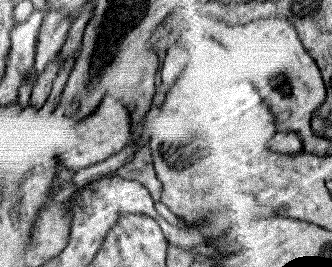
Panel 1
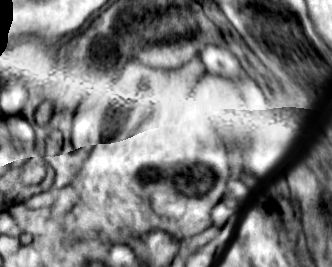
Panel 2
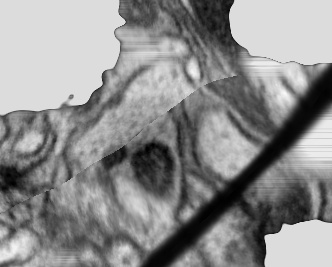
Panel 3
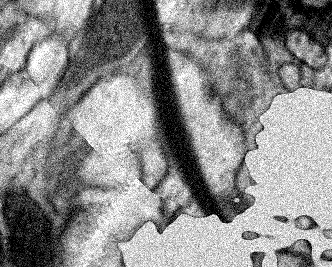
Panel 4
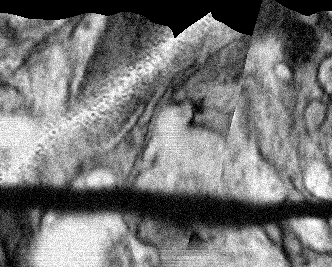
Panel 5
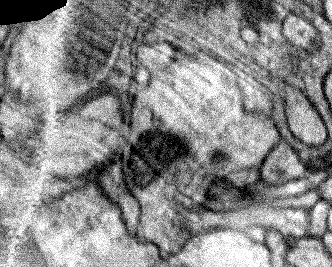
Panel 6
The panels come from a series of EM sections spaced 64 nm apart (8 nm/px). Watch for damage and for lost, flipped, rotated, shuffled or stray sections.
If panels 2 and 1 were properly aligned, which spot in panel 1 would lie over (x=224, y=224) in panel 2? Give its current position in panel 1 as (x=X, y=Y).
(x=151, y=199)

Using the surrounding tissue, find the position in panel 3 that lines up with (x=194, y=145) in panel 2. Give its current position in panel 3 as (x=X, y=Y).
(x=154, y=129)

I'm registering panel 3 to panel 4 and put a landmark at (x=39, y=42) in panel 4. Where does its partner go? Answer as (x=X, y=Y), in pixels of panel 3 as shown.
(x=292, y=87)

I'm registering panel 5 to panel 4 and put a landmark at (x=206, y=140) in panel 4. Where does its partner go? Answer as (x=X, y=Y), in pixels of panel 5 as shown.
(x=246, y=185)

